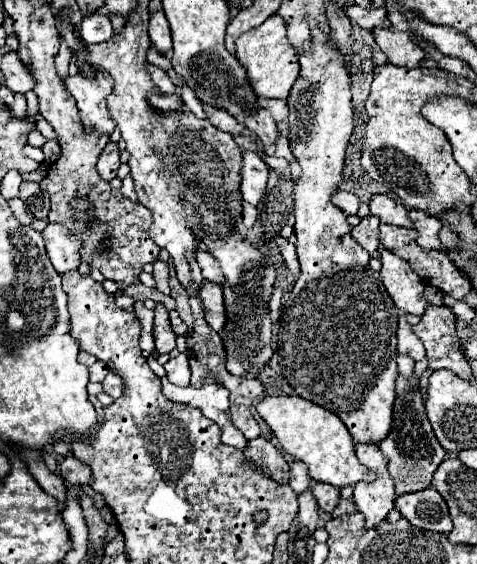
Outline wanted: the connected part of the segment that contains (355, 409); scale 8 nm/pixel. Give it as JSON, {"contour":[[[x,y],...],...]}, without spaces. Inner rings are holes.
{"contour":[[[313,42],[307,56],[299,58],[301,74],[289,94],[289,140],[291,152],[301,166],[295,184],[295,236],[301,274],[283,304],[277,322],[277,360],[279,368],[297,396],[331,410],[341,418],[355,444],[379,444],[387,438],[393,424],[395,380],[397,380],[397,308],[389,298],[381,276],[369,268],[369,254],[351,238],[347,214],[333,204],[333,194],[343,180],[345,148],[353,132],[351,74],[333,48],[333,42]]]}

